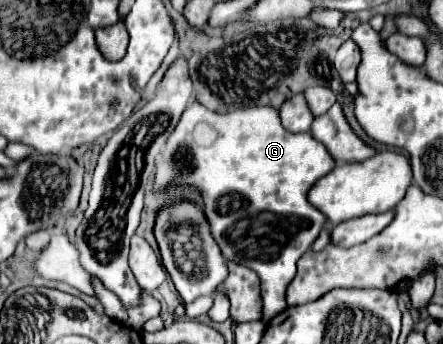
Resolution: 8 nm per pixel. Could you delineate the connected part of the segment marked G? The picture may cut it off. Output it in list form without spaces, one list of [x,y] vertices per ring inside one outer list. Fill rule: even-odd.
[[[192,102],[184,110],[156,162],[158,194],[178,186],[196,186],[204,192],[204,212],[224,258],[256,270],[262,280],[262,322],[268,324],[276,314],[288,308],[284,292],[288,282],[296,276],[296,262],[306,250],[310,250],[326,224],[326,216],[308,202],[308,192],[318,178],[334,170],[336,162],[326,146],[310,132],[288,132],[280,122],[278,108],[260,106],[252,108],[252,114],[230,114],[230,118],[222,118],[225,115],[210,112],[200,102]]]

